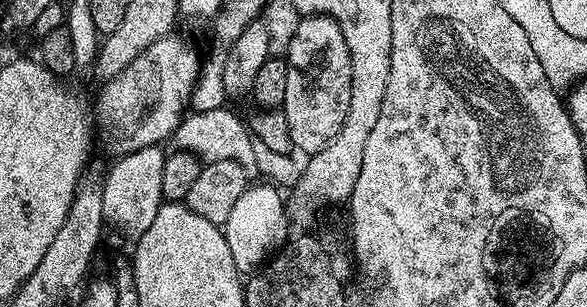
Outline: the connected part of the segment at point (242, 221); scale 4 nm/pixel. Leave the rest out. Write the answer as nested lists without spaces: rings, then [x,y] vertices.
[[[252,184],[237,199],[233,211],[229,211],[227,222],[222,225],[223,234],[237,263],[240,274],[251,275],[256,272],[288,240],[287,209],[283,206],[284,194],[274,184]]]

